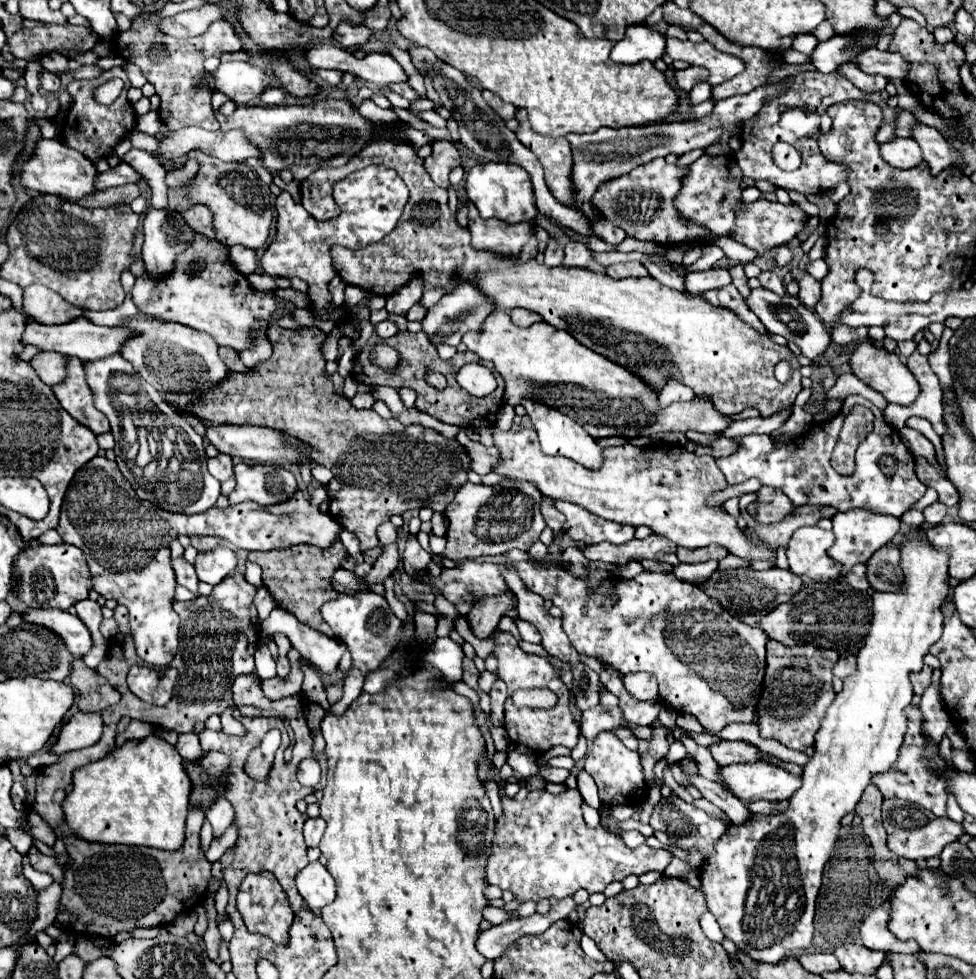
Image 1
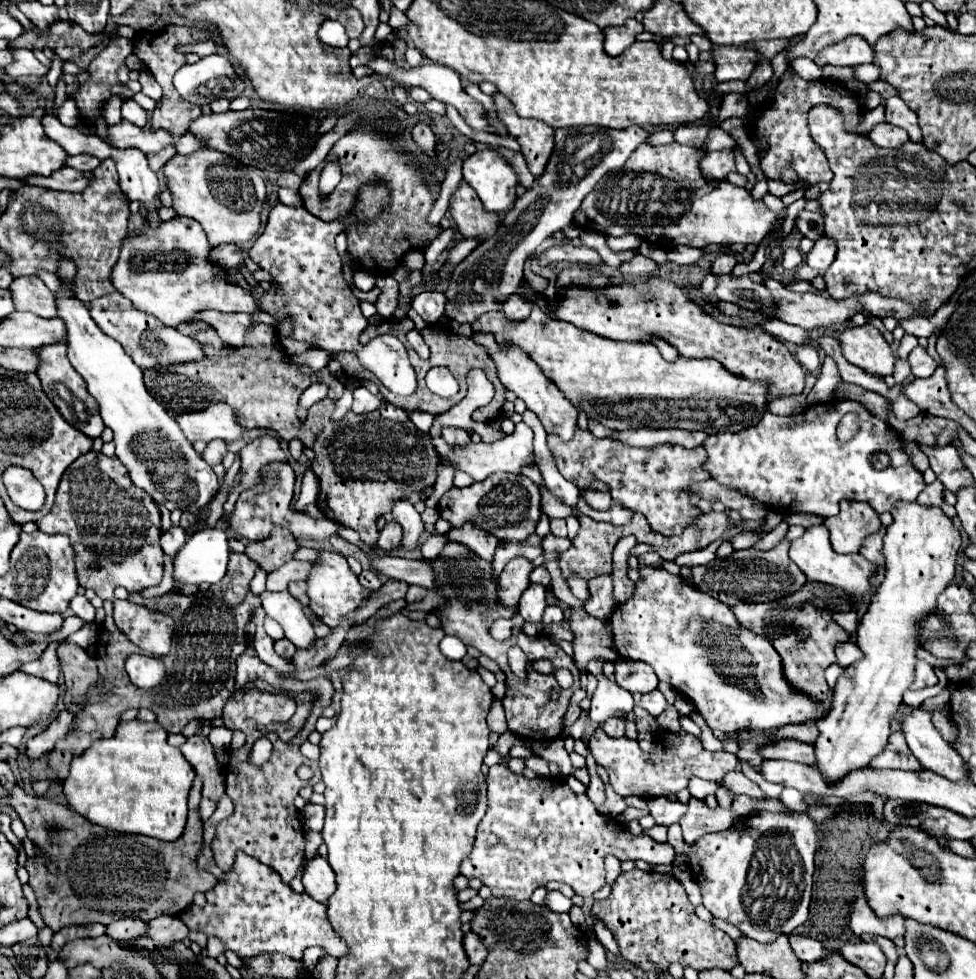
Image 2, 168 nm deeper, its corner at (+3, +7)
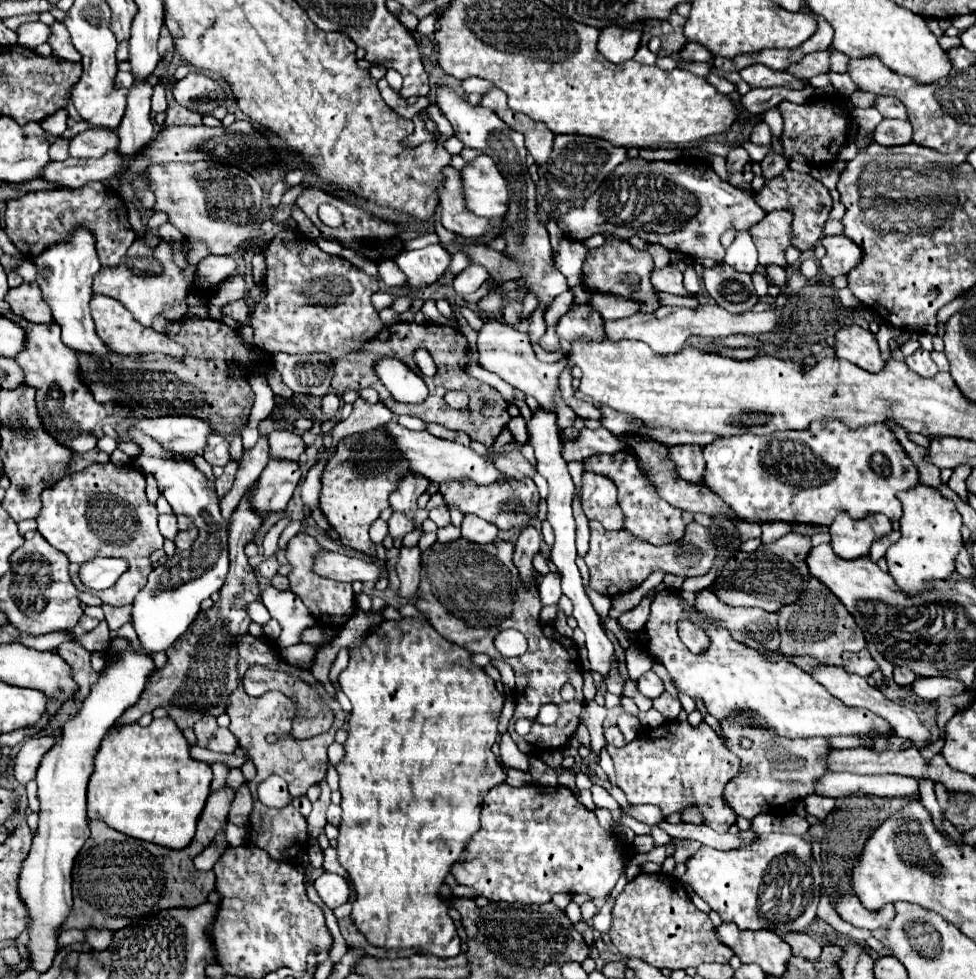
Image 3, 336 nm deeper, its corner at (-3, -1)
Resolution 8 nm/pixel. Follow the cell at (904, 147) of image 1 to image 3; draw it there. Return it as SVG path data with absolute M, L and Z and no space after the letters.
M882 119L882 123L874 131L874 141L886 147L906 145L912 141L912 125L908 121Z

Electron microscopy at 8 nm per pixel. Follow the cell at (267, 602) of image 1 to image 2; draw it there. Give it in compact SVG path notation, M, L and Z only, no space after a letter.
M256 569L256 575L254 575L254 579L252 579L252 583L250 583L250 587L252 587L252 591L256 593L256 595L260 595L264 589L266 589L266 571L264 569Z

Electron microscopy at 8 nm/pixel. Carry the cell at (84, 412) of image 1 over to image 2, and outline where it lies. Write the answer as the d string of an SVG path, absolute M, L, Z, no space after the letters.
M60 341L56 345L44 345L44 349L36 349L40 353L40 369L36 371L36 375L42 381L42 389L44 393L48 393L48 399L54 401L56 409L60 411L60 415L76 429L80 429L84 435L88 437L100 437L104 431L104 423L102 417L96 409L96 399L88 393L86 383L82 381L80 373L76 373L76 369L72 367L72 363L66 357L66 343Z

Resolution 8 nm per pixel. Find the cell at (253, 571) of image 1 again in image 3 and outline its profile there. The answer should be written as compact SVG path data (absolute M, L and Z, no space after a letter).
M272 431L268 435L268 445L270 445L270 457L288 459L288 461L300 459L300 455L306 449L300 435L290 431Z

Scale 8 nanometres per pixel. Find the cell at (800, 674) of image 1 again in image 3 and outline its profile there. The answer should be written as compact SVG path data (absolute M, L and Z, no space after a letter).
M814 577L808 583L808 589L800 595L796 603L790 603L778 611L778 631L782 637L780 651L788 657L814 657L820 663L842 665L844 651L858 652L865 648L865 635L854 623L846 607L836 601L836 597Z

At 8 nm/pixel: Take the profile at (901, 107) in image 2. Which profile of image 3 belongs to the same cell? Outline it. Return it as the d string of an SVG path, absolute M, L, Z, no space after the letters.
M878 95L874 107L876 107L886 119L902 119L902 121L908 119L906 107L904 107L896 97L880 97L880 95Z

